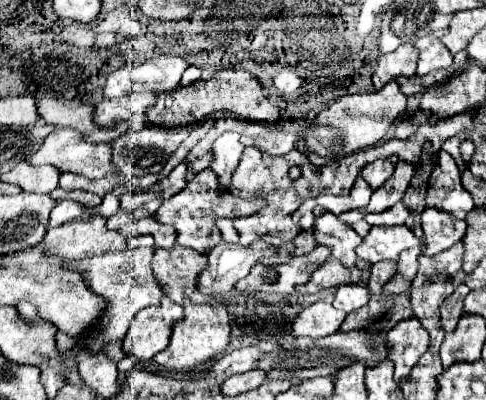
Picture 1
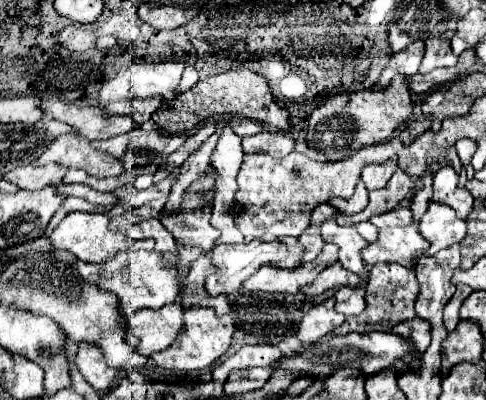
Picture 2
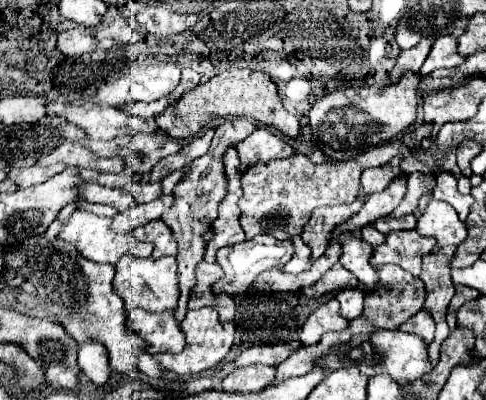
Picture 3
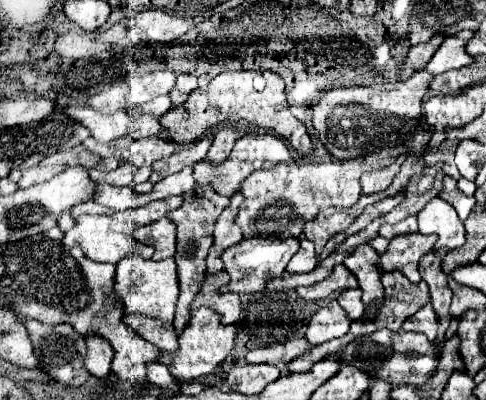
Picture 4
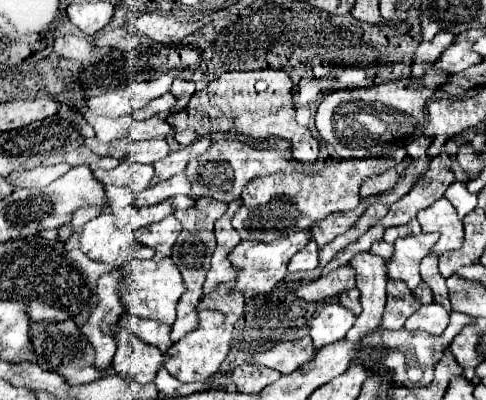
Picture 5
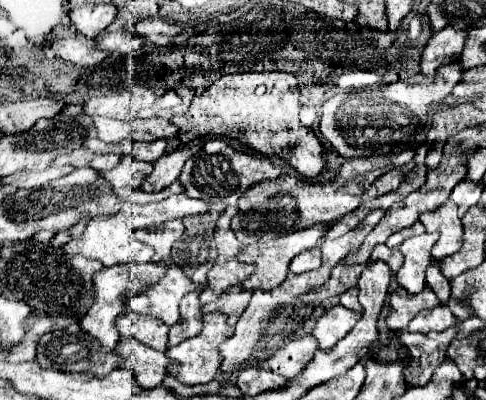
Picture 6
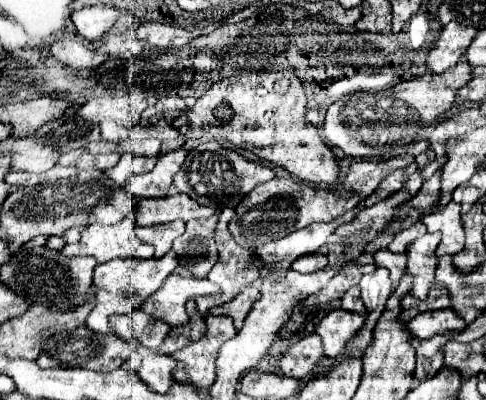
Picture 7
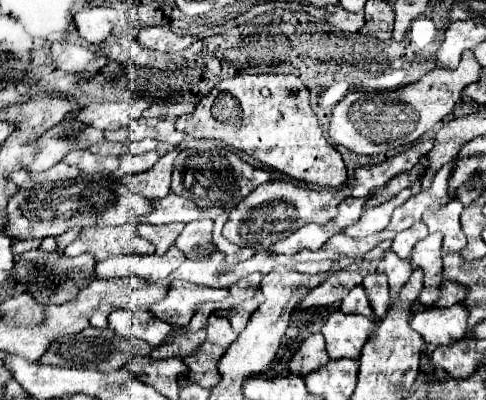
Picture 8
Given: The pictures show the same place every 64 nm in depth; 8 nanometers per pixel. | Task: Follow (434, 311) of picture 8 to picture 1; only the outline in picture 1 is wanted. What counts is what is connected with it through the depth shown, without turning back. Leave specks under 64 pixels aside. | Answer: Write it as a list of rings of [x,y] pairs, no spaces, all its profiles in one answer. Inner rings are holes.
[[[416,318],[396,324],[386,334],[386,340],[390,344],[388,358],[396,364],[396,380],[400,376],[406,376],[420,360],[420,356],[428,350],[428,330]]]

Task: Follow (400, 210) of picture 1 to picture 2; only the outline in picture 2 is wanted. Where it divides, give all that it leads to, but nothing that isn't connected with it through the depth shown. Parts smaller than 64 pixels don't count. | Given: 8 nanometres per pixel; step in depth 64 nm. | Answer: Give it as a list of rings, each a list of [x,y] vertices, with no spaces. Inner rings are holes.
[[[396,206],[394,210],[374,216],[370,220],[376,228],[386,228],[386,226],[410,226],[412,224],[412,210],[408,206]]]

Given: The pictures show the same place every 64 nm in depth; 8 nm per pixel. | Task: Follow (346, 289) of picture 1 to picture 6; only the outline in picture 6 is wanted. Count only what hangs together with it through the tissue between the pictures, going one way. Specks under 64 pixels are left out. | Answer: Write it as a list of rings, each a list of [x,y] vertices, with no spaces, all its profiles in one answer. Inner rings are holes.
[[[350,288],[348,292],[344,292],[344,294],[340,296],[340,304],[342,304],[344,308],[354,310],[354,312],[362,312],[362,306],[360,306],[360,302],[358,302],[358,292],[356,292],[356,288]]]

